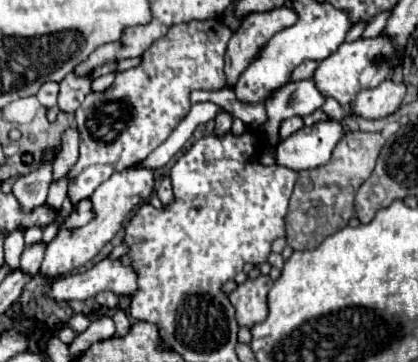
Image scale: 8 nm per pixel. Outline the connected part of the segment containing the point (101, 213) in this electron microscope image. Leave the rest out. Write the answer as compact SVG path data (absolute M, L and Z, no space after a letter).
M129 167L129 171L121 171L113 175L109 181L101 183L101 187L97 187L97 191L89 197L89 201L93 203L95 217L83 227L61 229L57 233L57 237L47 245L45 259L41 263L41 273L53 279L63 273L71 273L77 267L83 267L105 247L107 241L113 239L113 235L123 227L123 221L127 219L127 215L135 207L139 207L139 203L149 201L151 193L153 193L153 171L139 169L139 167Z

